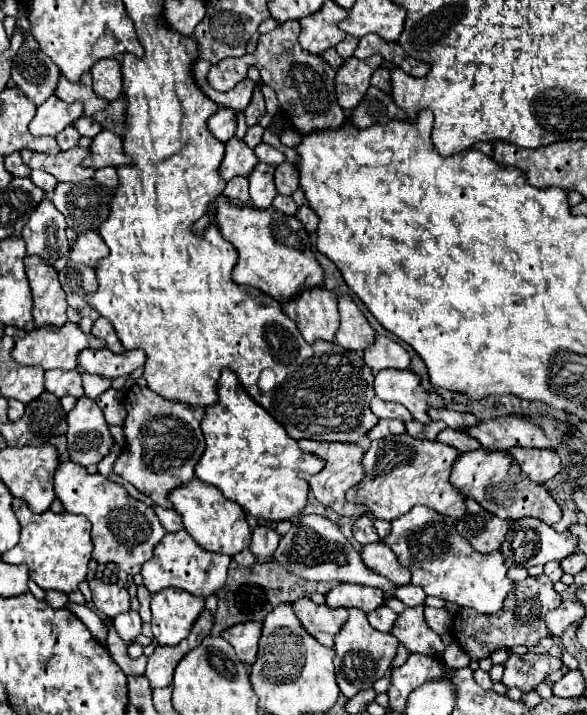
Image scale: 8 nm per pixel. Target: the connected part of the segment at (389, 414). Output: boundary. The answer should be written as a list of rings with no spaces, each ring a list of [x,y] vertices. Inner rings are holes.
[[[376,396],[372,398],[370,408],[378,418],[396,418],[396,420],[402,420],[402,422],[412,420],[412,414],[404,406],[396,404],[396,402],[384,402],[384,400],[376,398]]]

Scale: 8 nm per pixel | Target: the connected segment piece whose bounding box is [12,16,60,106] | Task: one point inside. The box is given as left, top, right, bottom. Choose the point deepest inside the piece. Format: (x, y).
(35, 74)

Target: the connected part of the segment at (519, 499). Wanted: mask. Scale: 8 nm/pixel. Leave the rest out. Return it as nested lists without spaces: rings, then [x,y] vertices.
[[[446,428],[438,434],[438,442],[450,444],[454,448],[458,448],[462,454],[452,468],[452,476],[450,482],[468,498],[474,498],[482,508],[486,508],[488,512],[496,514],[498,518],[504,520],[518,520],[524,516],[530,518],[538,518],[542,522],[546,522],[548,526],[556,524],[562,518],[562,510],[560,506],[552,500],[552,496],[548,494],[548,490],[540,484],[534,484],[532,480],[528,480],[520,466],[516,464],[516,460],[512,460],[512,456],[508,452],[498,452],[498,450],[484,450],[480,446],[480,442],[472,436],[468,436],[464,430],[452,430]]]

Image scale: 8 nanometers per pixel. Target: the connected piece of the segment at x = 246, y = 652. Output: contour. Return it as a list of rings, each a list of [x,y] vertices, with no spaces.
[[[248,622],[248,624],[234,624],[232,628],[226,628],[222,632],[222,638],[228,640],[240,660],[244,664],[254,664],[256,662],[256,652],[258,652],[258,640],[260,640],[260,630],[262,624]]]

